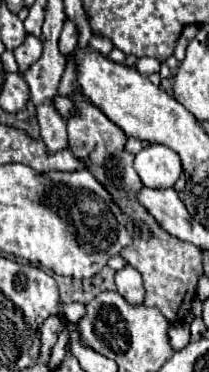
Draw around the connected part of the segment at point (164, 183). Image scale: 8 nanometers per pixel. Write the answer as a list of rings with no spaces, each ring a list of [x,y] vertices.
[[[147,144],[135,154],[133,166],[147,188],[171,188],[181,176],[179,154],[163,144]]]

